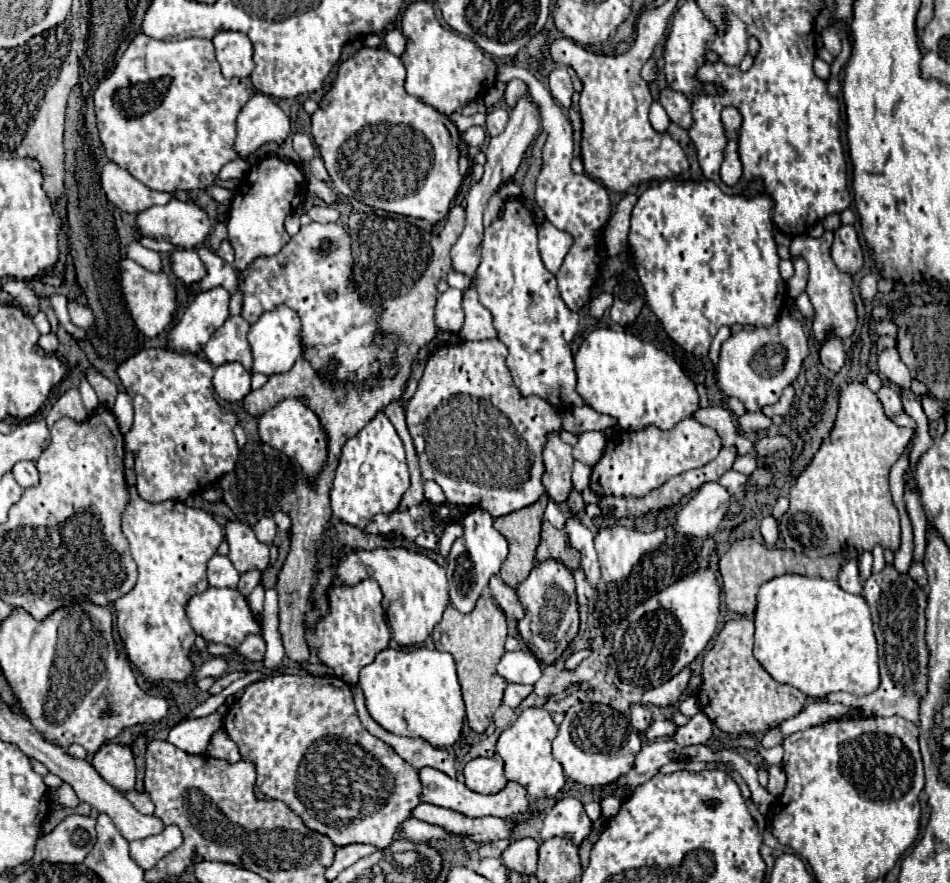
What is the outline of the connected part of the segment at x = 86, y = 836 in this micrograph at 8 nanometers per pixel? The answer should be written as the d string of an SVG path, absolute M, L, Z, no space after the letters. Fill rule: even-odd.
M66 816L36 844L36 856L48 862L80 864L96 844L96 816Z

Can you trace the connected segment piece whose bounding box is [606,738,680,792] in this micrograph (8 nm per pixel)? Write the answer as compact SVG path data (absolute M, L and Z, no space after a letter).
M660 738L660 740L648 742L638 752L632 772L628 772L628 776L622 776L620 780L616 780L616 784L606 786L606 792L616 790L620 784L640 786L640 784L648 782L650 778L654 778L664 764L678 760L678 756L680 756L680 746L676 744L674 738Z

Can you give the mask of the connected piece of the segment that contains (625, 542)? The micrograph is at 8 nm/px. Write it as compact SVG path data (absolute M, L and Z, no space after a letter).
M620 524L600 528L594 536L596 552L600 558L600 570L604 582L618 582L632 572L632 566L640 558L664 542L666 534L644 534Z

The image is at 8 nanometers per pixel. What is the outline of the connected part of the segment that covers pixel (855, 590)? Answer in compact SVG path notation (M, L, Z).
M856 558L846 560L846 564L842 566L840 574L838 574L838 584L840 588L844 588L850 594L860 594L862 592L862 578L860 578L860 566Z

